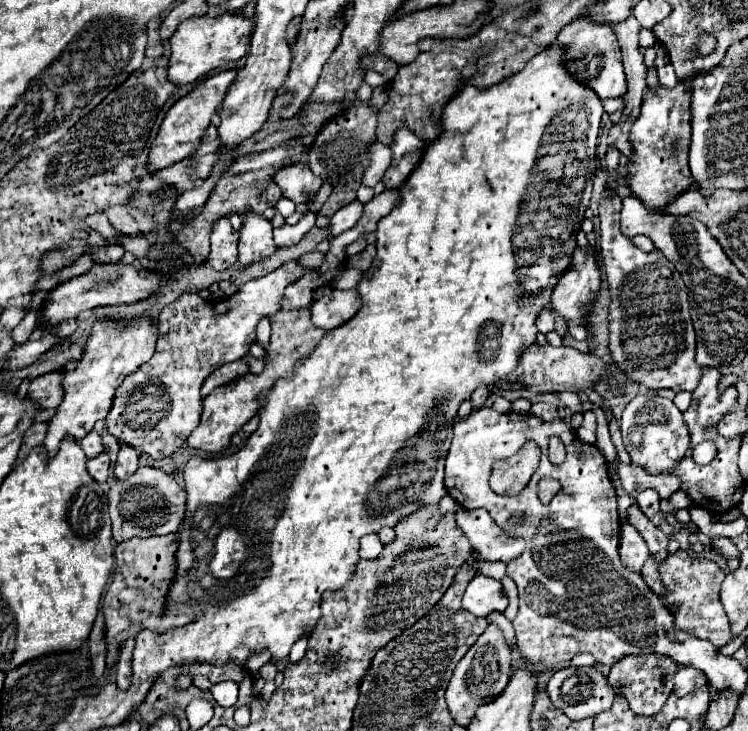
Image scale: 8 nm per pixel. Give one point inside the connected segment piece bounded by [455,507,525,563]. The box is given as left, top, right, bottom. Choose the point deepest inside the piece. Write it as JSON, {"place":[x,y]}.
{"place":[492,543]}

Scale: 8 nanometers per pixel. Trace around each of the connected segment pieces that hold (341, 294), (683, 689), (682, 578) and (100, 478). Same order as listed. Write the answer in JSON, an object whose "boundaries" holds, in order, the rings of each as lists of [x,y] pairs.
{"boundaries":[[[[333,289],[329,295],[323,295],[321,299],[313,301],[311,321],[317,327],[329,331],[349,321],[357,313],[357,309],[361,309],[361,297],[357,289],[349,289],[349,291]]],[[[679,669],[679,673],[675,675],[673,693],[683,697],[683,695],[695,691],[695,687],[703,687],[707,684],[708,680],[702,671],[697,671],[697,669]]],[[[679,551],[669,555],[669,559],[659,565],[659,573],[667,589],[663,601],[675,613],[677,629],[693,633],[699,639],[707,639],[713,645],[727,645],[731,639],[731,631],[719,599],[719,589],[725,579],[725,573],[717,567],[717,563],[707,561],[703,557],[691,557],[687,551]]],[[[101,453],[99,457],[93,457],[93,459],[87,461],[89,475],[97,483],[105,483],[109,479],[109,467],[111,467],[111,461],[109,461],[109,455],[107,453]]]]}

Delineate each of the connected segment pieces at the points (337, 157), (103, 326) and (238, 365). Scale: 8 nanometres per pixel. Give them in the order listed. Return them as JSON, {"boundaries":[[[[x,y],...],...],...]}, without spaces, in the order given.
{"boundaries":[[[[353,101],[353,105],[349,105],[349,109],[343,115],[327,123],[323,131],[317,135],[313,147],[309,149],[309,169],[333,187],[327,205],[317,215],[319,225],[325,225],[337,209],[357,199],[355,191],[361,185],[365,169],[369,167],[369,147],[377,141],[375,129],[377,129],[377,111],[363,101]]],[[[135,319],[131,323],[125,323],[125,321],[97,321],[95,327],[93,327],[93,333],[87,341],[87,347],[85,347],[85,355],[83,359],[79,361],[77,369],[73,371],[67,371],[63,373],[61,377],[61,385],[63,385],[63,401],[61,405],[57,407],[55,411],[55,417],[49,421],[49,427],[47,427],[47,435],[45,435],[45,441],[43,441],[43,447],[49,455],[55,455],[57,449],[59,449],[59,443],[65,439],[65,437],[71,437],[75,441],[79,441],[81,437],[85,437],[93,425],[101,419],[107,417],[111,405],[113,405],[113,397],[115,397],[115,391],[117,387],[121,385],[121,381],[129,375],[129,373],[135,373],[143,363],[147,363],[155,351],[155,341],[157,341],[157,329],[155,329],[155,321],[153,319]]],[[[237,359],[235,363],[227,363],[227,365],[221,365],[219,369],[215,369],[211,373],[211,377],[203,383],[201,387],[201,395],[207,397],[213,389],[221,387],[221,385],[227,385],[229,381],[237,381],[237,377],[241,377],[241,373],[249,373],[249,363],[245,359]]]]}

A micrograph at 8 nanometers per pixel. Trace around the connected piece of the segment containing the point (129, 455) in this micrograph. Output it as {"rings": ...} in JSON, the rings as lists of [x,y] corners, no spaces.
{"rings":[[[121,447],[119,451],[119,457],[117,457],[117,463],[115,463],[115,477],[117,479],[127,479],[129,475],[133,475],[137,471],[137,465],[139,463],[139,455],[135,449],[131,447]]]}

